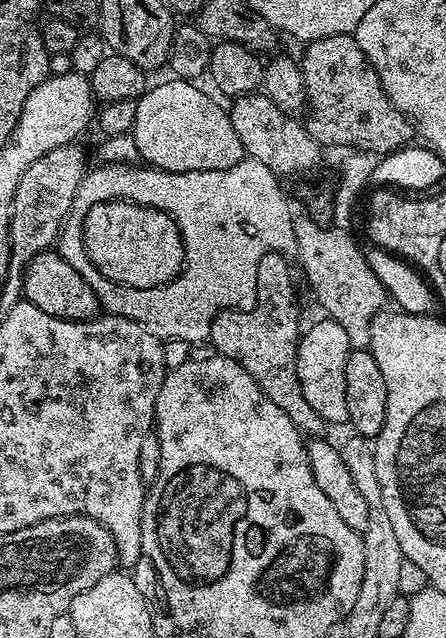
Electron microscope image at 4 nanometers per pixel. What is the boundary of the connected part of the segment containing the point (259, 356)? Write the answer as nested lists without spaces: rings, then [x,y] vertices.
[[[266,259],[261,263],[261,272],[259,274],[259,300],[257,306],[253,309],[222,309],[216,313],[213,322],[209,324],[208,344],[213,344],[218,354],[243,367],[255,383],[275,403],[275,407],[287,411],[287,419],[295,423],[302,434],[321,435],[326,432],[327,426],[319,415],[315,415],[315,410],[307,404],[307,399],[303,399],[303,387],[299,387],[299,375],[297,374],[297,343],[301,339],[303,324],[301,317],[297,314],[297,293],[293,290],[293,277],[281,265],[272,265],[272,260]]]

